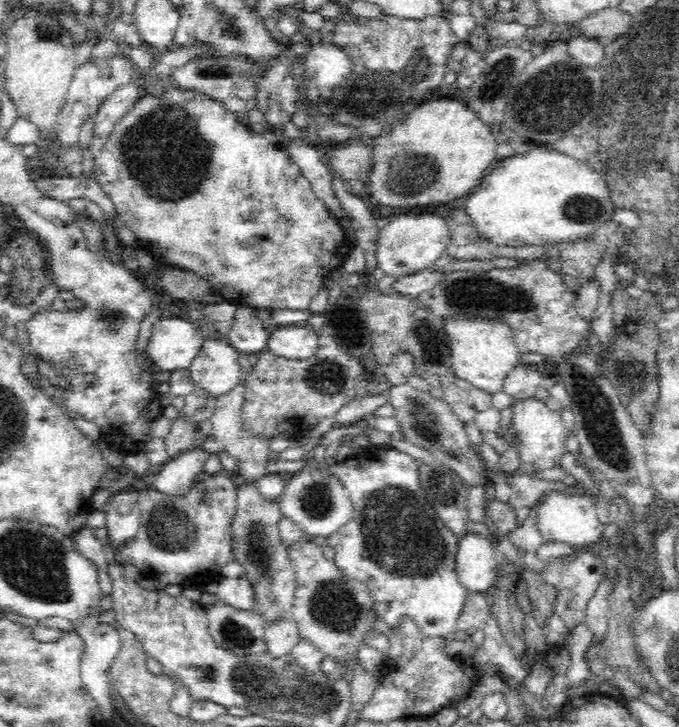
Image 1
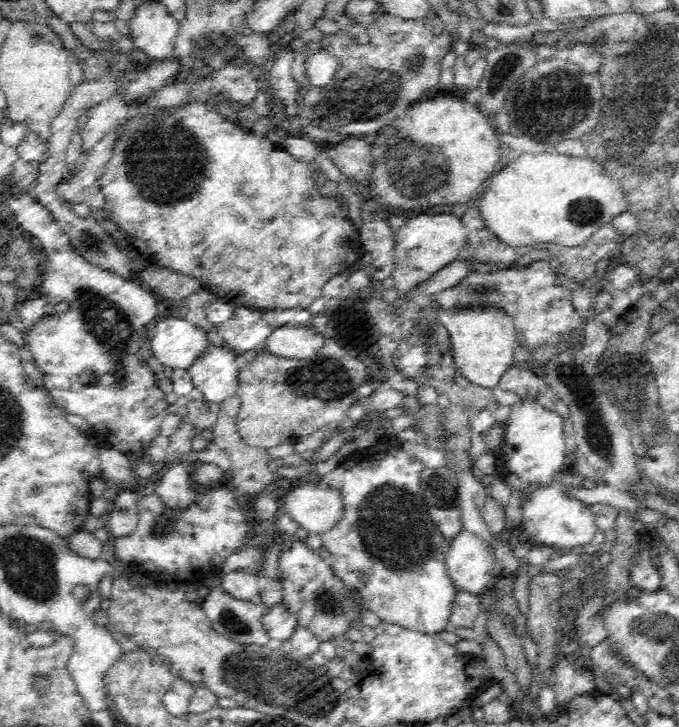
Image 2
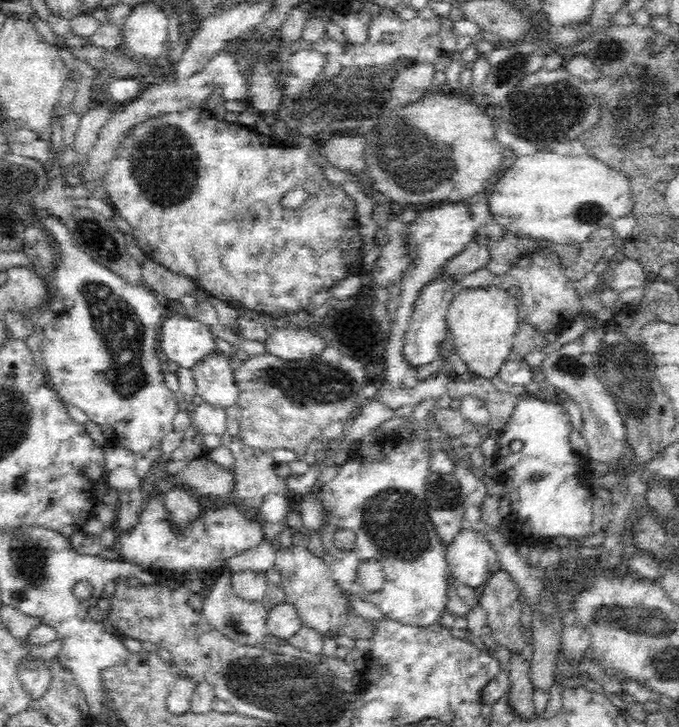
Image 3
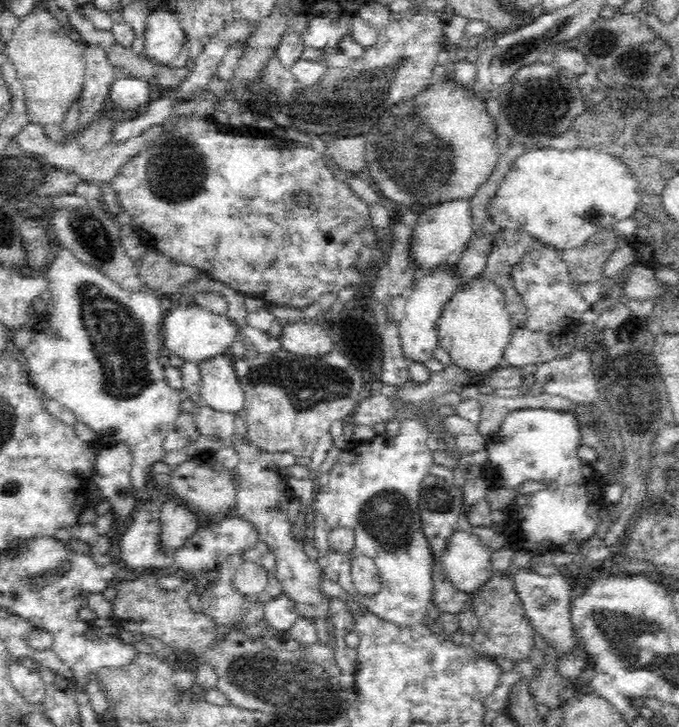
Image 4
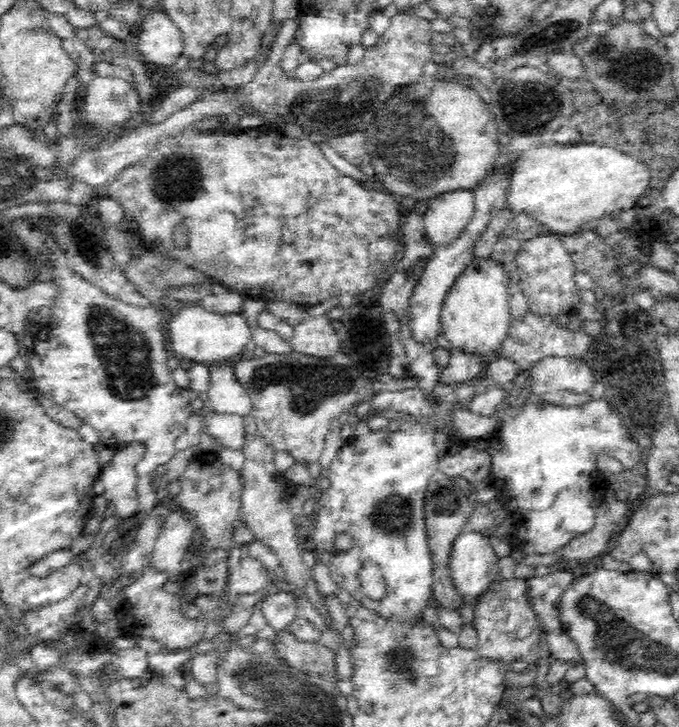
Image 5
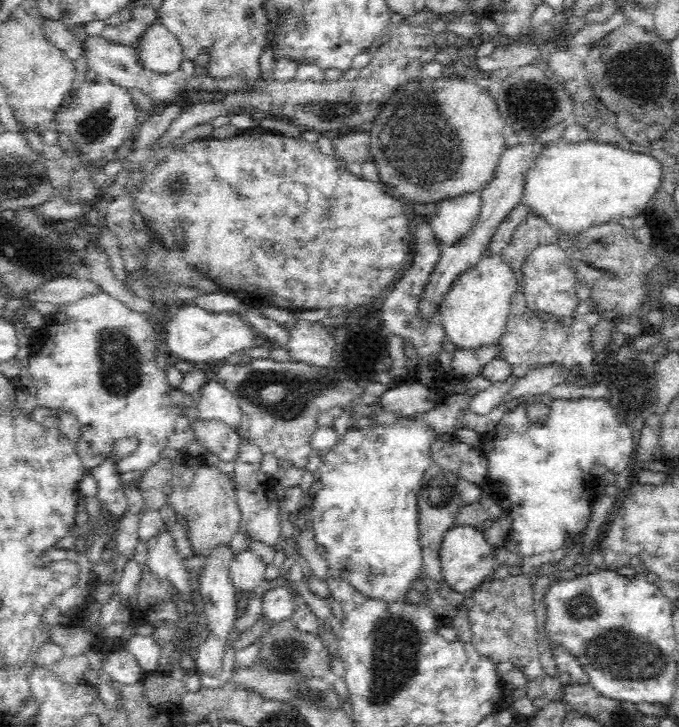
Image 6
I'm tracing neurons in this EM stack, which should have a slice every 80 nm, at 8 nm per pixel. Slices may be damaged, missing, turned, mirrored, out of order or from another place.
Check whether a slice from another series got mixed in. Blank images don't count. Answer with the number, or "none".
none

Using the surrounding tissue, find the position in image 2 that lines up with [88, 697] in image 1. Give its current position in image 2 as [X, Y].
[81, 700]

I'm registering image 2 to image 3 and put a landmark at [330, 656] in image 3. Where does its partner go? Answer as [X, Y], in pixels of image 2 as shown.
[324, 653]

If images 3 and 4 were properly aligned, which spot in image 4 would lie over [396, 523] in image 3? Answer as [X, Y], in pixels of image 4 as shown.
[390, 524]

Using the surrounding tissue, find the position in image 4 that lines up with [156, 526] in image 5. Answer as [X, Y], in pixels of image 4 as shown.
[151, 523]

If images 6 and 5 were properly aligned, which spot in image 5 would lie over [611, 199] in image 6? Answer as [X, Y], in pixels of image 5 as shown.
[606, 194]

